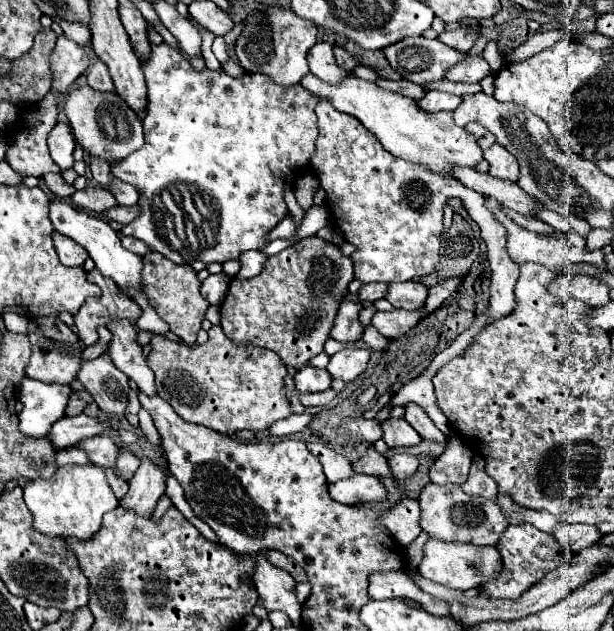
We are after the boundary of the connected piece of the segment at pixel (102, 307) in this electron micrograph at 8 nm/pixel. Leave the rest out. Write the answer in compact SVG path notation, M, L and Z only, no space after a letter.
M91 270L87 274L87 280L103 288L103 294L99 298L87 298L73 318L79 340L85 346L91 346L99 338L97 336L99 326L107 326L109 320L113 318L127 318L135 322L141 316L141 308L129 296L123 296L113 280L105 278L97 270Z

